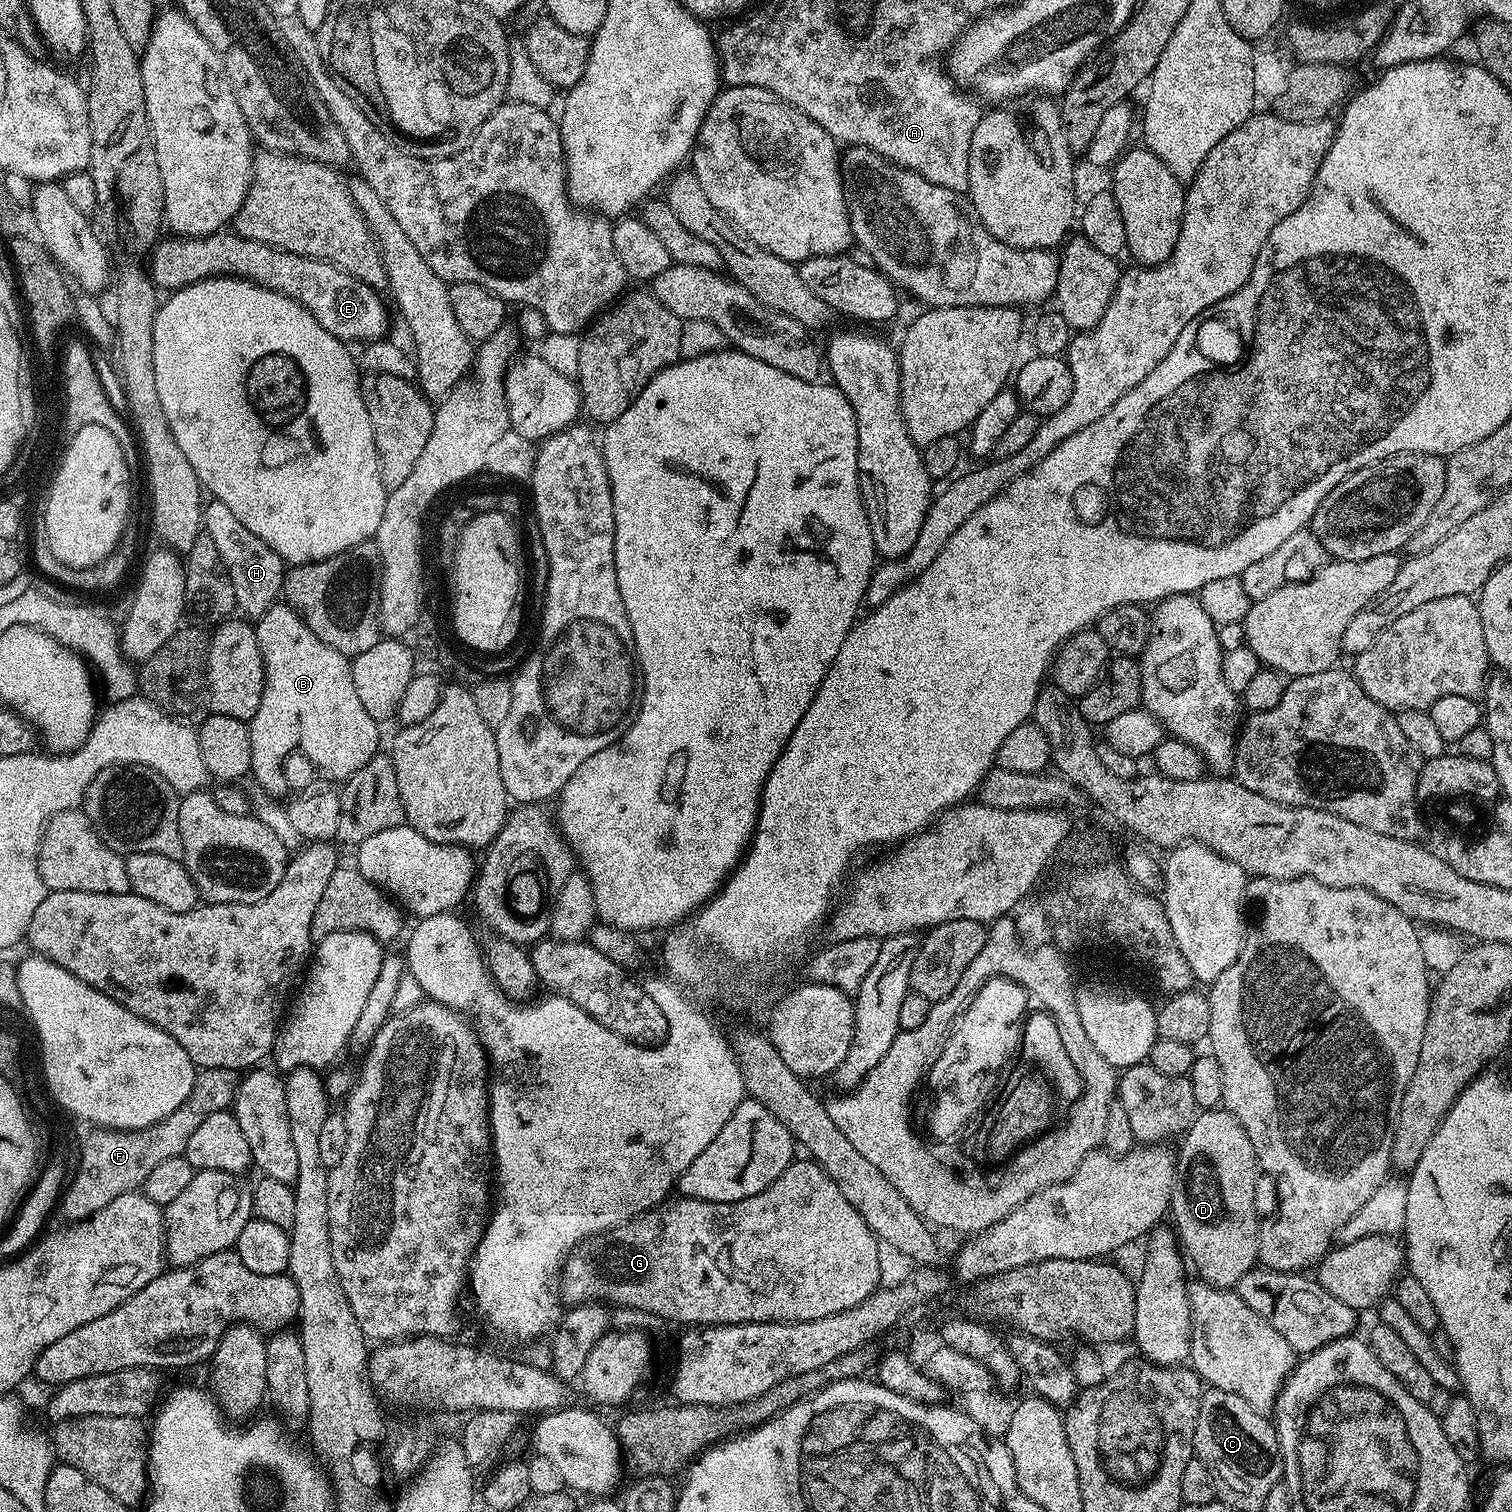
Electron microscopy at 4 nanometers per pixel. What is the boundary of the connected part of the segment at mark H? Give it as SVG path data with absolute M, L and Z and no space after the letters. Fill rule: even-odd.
M215 498L209 499L202 512L202 524L206 534L214 538L218 546L218 554L222 554L226 570L230 574L230 582L234 582L234 598L237 609L245 617L259 618L270 610L270 606L281 599L286 575L286 561L278 555L258 534L250 534L242 522L230 511L226 502Z

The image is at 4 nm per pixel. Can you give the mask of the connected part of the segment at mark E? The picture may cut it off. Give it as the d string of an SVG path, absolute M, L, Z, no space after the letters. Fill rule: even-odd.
M232 230L211 232L199 238L171 239L161 239L150 253L150 279L157 289L179 290L186 284L213 276L235 276L297 300L303 308L310 310L310 314L314 314L316 321L327 332L342 341L369 342L389 335L388 308L383 298L376 293L379 291L328 260L315 260L313 256L294 254L285 248L254 242L245 236L236 235Z

